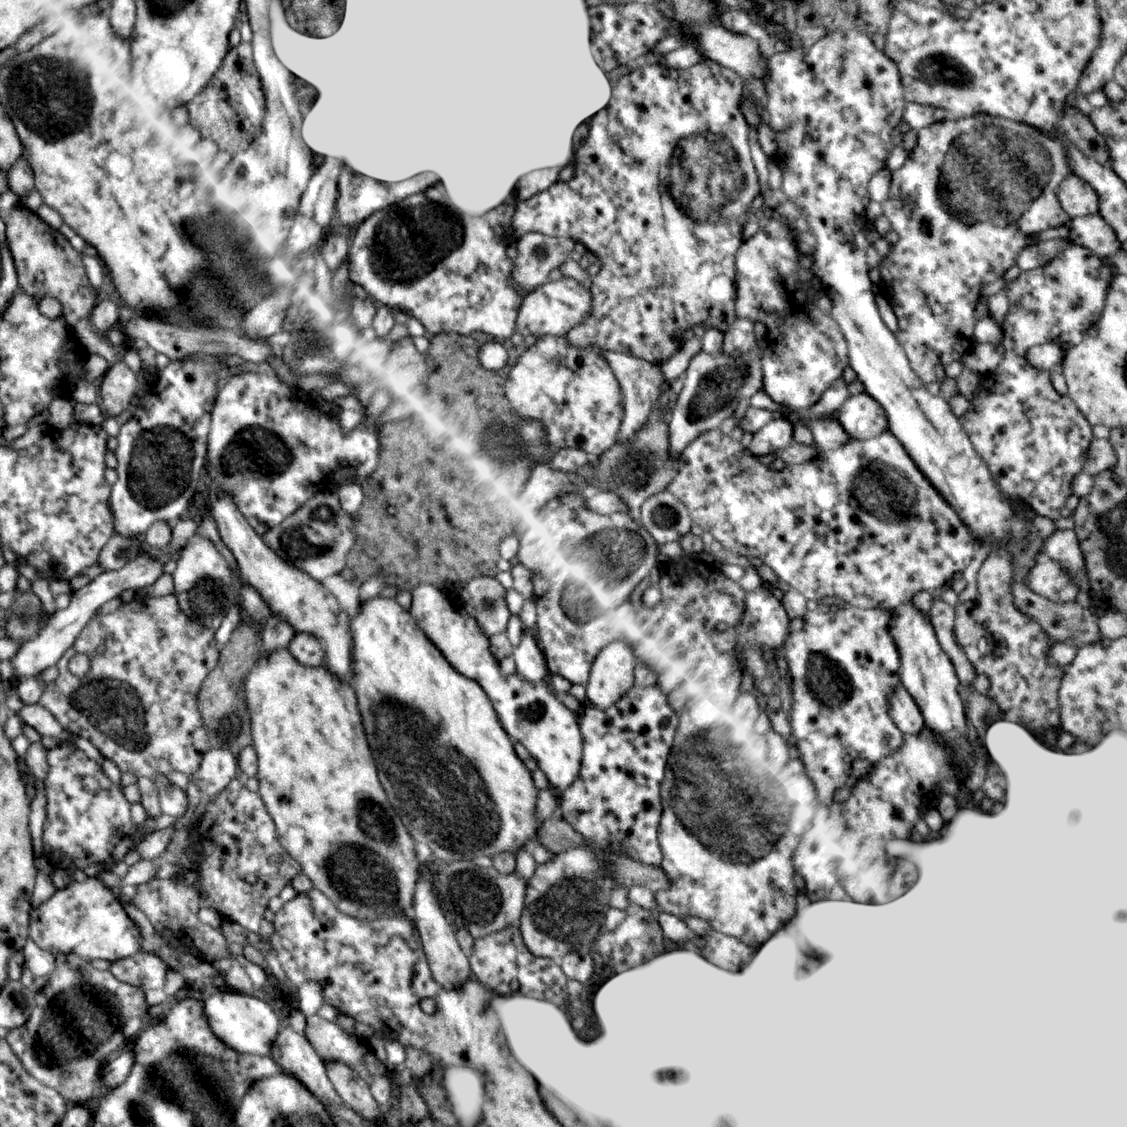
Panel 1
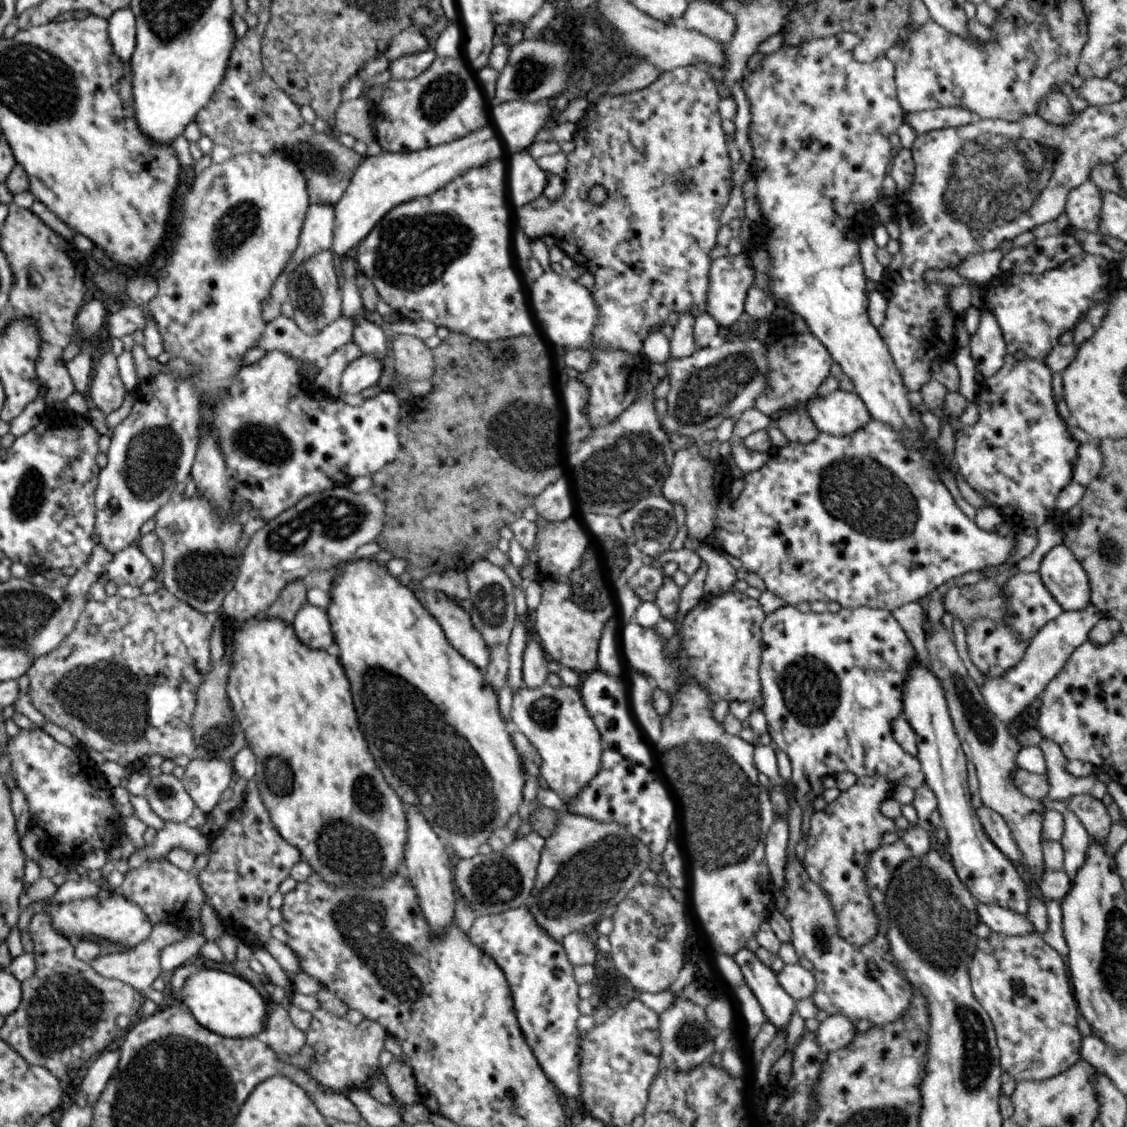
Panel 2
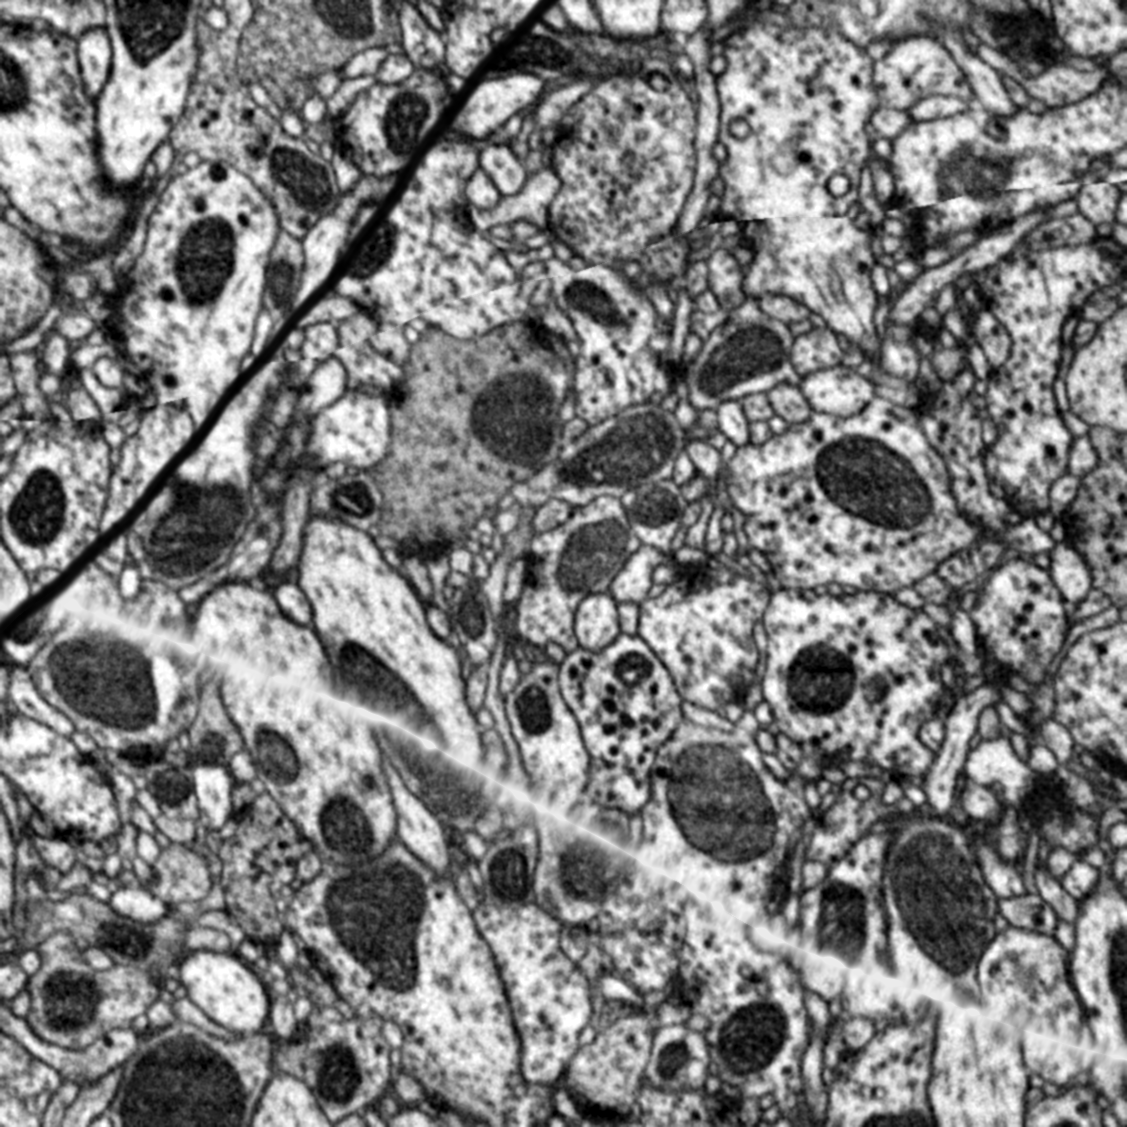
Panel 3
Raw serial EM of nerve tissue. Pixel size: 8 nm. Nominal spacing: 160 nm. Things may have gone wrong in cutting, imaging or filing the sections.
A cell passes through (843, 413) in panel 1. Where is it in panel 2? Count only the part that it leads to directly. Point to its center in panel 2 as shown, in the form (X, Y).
(842, 413)

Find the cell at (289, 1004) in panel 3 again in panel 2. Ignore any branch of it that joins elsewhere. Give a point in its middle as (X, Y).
(280, 1033)

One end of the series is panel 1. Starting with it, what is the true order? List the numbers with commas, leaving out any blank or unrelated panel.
1, 2, 3

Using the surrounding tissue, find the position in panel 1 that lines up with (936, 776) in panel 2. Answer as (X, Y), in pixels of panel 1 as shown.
(943, 768)

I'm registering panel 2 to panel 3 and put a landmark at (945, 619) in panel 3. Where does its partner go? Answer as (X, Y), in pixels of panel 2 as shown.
(931, 630)

